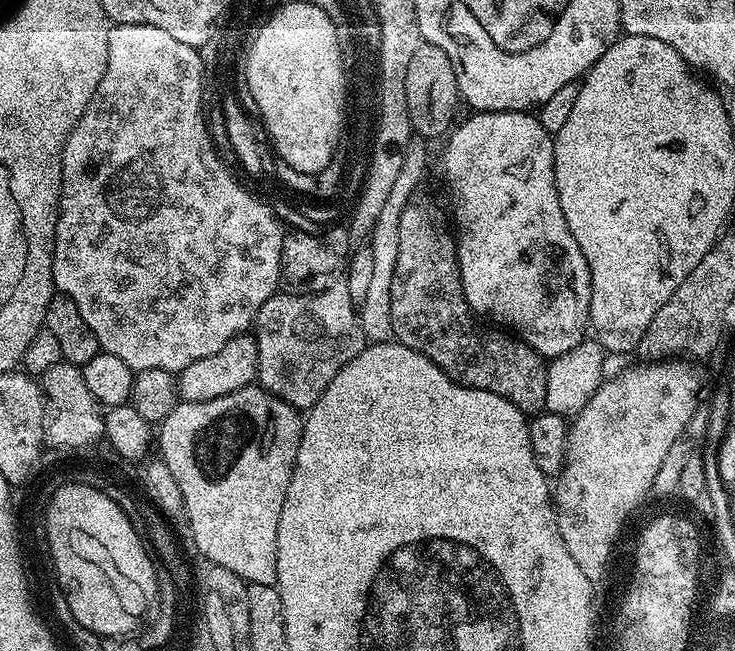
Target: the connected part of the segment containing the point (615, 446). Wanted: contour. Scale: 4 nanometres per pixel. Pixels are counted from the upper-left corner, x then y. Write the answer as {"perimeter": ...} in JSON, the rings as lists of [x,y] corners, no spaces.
{"perimeter":[[[684,358],[640,362],[644,364],[636,364],[618,373],[613,380],[612,377],[605,379],[594,398],[586,402],[584,409],[575,416],[567,429],[566,455],[556,480],[560,481],[554,484],[556,521],[562,542],[566,542],[566,550],[570,550],[570,558],[574,558],[582,574],[594,582],[599,581],[604,571],[609,571],[610,565],[605,559],[608,543],[616,535],[621,520],[644,495],[648,482],[657,477],[661,461],[665,461],[666,454],[670,454],[670,446],[678,442],[701,403],[700,376],[695,366],[687,362],[692,363]]]}

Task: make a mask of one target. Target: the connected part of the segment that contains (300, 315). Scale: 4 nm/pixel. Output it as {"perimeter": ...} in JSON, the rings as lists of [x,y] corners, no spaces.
{"perimeter":[[[347,283],[331,284],[329,288],[321,288],[315,294],[282,296],[277,294],[268,299],[254,321],[256,349],[263,357],[258,369],[258,384],[287,404],[307,410],[314,402],[318,402],[326,386],[334,382],[334,374],[338,374],[338,370],[342,370],[350,358],[365,348],[364,331],[358,323],[358,308],[350,298]]]}

